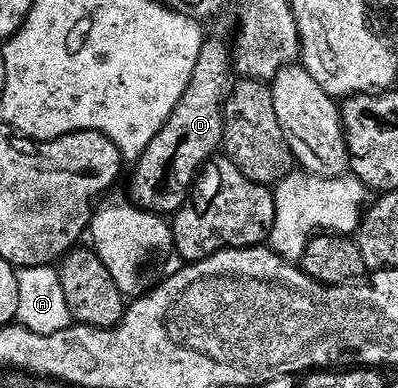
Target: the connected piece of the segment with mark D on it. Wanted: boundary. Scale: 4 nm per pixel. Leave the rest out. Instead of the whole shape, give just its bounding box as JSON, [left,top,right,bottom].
[128,35,235,217]

